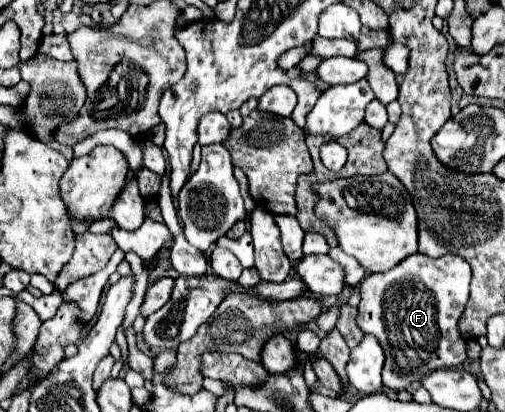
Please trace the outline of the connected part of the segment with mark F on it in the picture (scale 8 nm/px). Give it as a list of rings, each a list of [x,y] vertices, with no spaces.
[[[412,254],[388,272],[368,274],[360,282],[360,306],[358,306],[358,326],[362,332],[374,334],[384,346],[386,364],[382,370],[382,380],[388,390],[406,390],[414,380],[438,368],[454,368],[466,360],[466,340],[458,332],[458,320],[464,312],[470,292],[470,266],[458,254],[444,254],[440,258],[428,258],[422,254]]]

